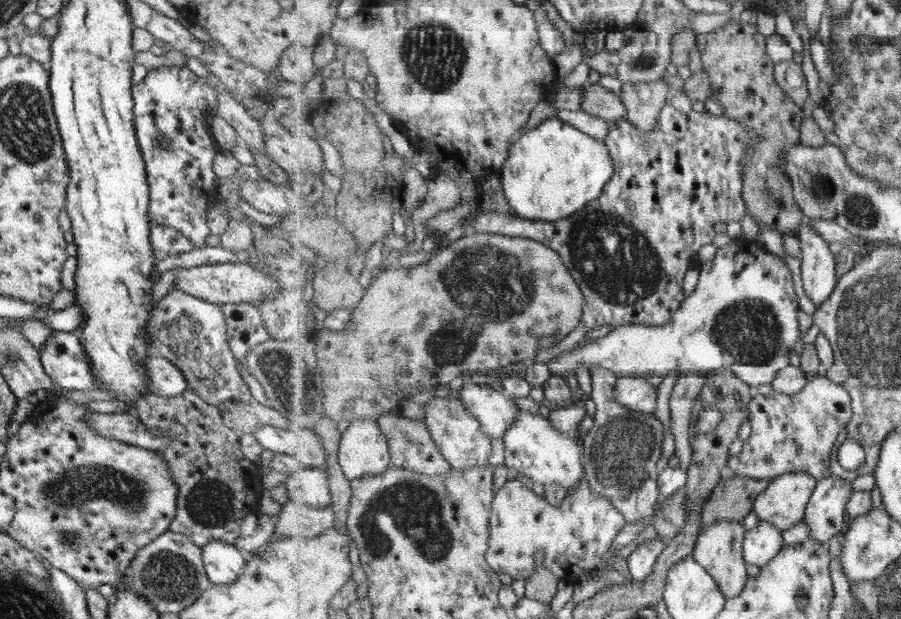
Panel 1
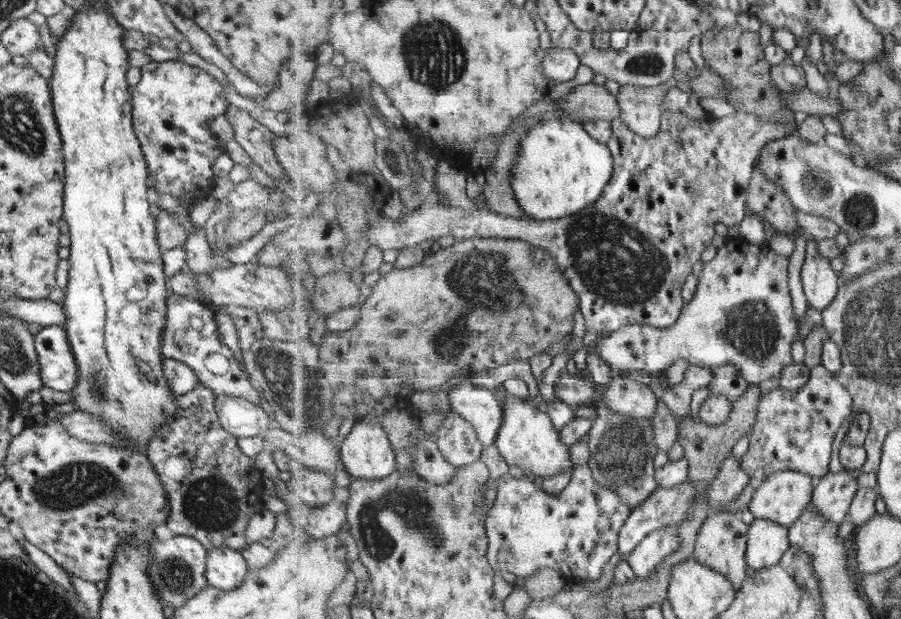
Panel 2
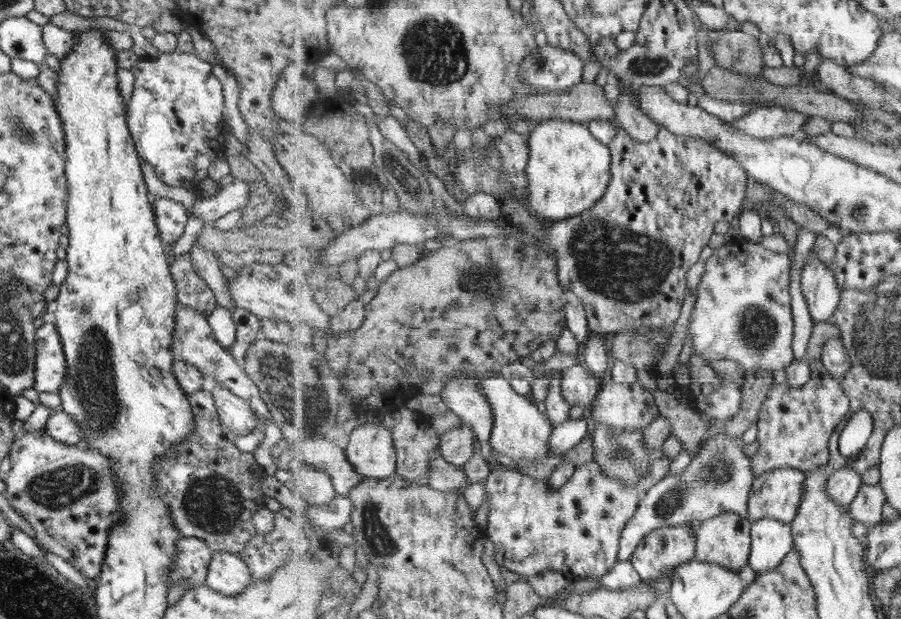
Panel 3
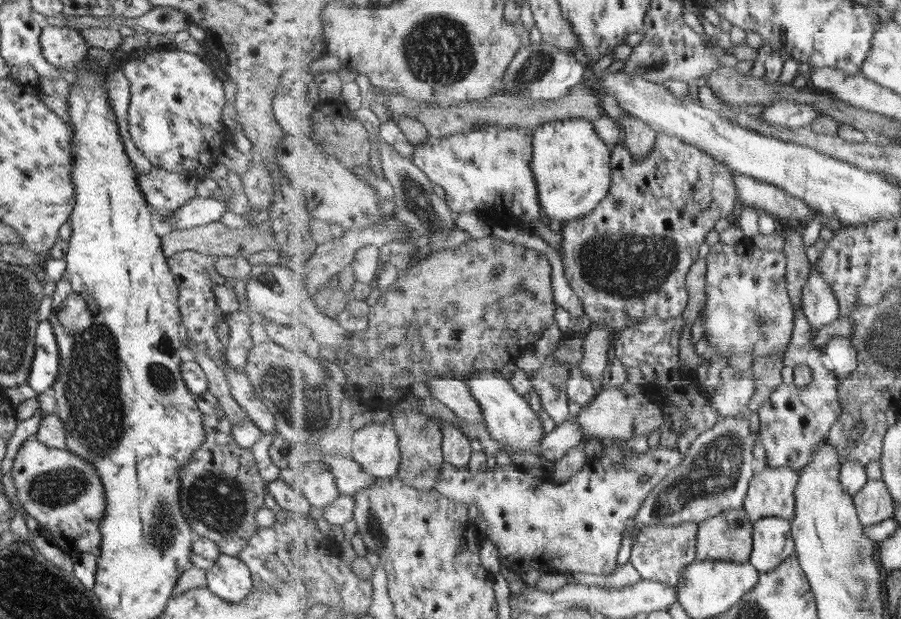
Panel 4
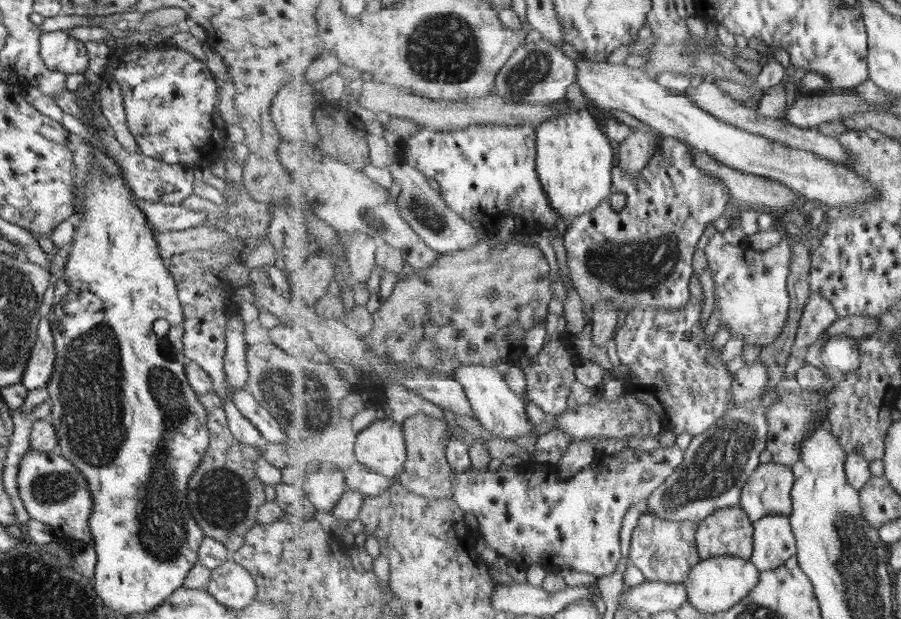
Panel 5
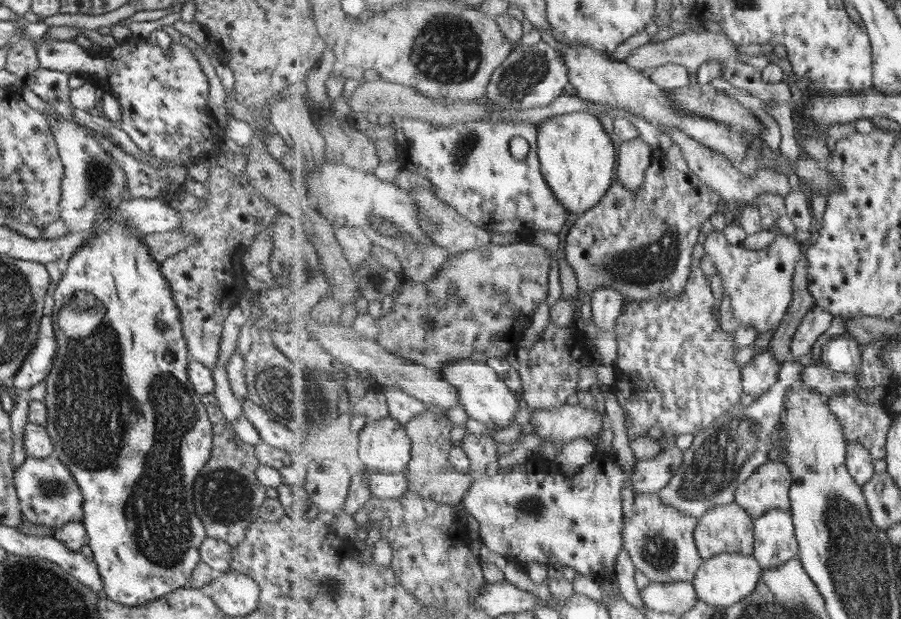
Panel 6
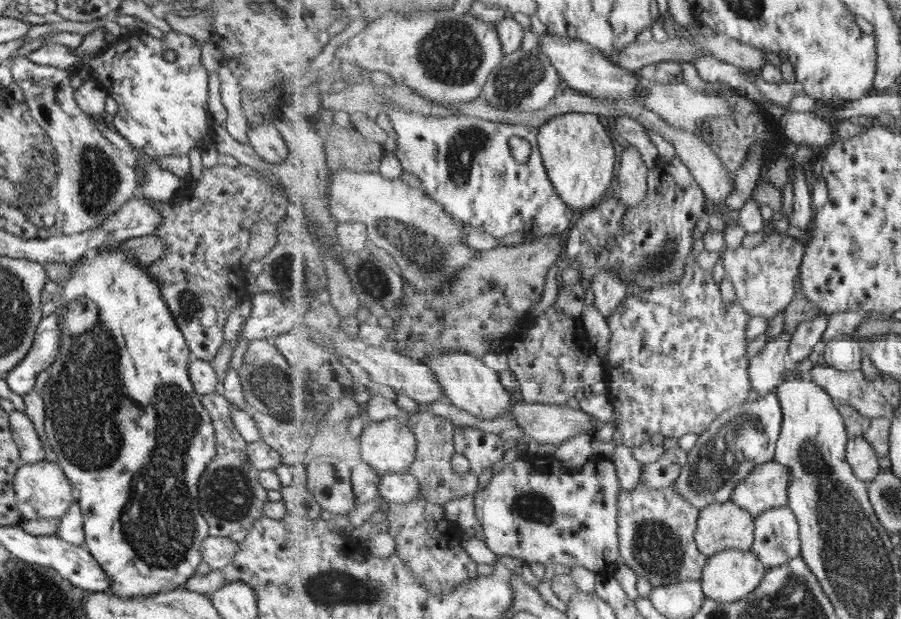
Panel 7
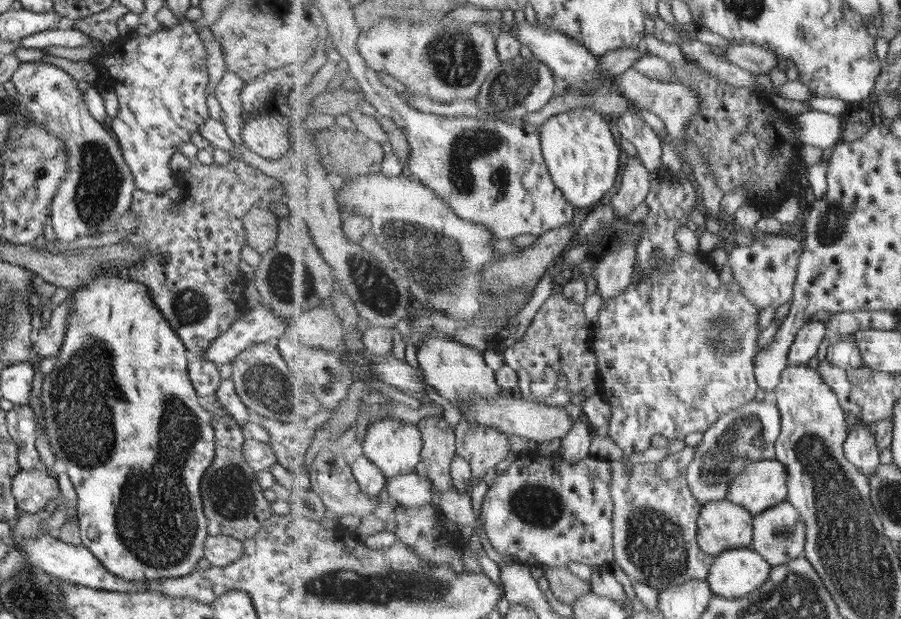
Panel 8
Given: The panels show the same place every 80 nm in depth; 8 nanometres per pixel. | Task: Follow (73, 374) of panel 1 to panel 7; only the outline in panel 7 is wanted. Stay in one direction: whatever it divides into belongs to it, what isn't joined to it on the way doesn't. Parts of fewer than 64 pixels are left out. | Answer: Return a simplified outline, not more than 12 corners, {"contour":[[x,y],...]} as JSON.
{"contour":[[53,314],[40,318],[31,348],[4,377],[21,397],[54,362],[60,344]]}

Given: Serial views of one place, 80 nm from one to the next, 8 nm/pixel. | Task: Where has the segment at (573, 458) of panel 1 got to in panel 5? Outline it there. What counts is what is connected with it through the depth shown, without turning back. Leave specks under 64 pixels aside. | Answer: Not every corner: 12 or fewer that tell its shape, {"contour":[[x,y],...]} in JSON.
{"contour":[[458,367],[461,383],[487,430],[528,436],[527,400],[495,367]]}

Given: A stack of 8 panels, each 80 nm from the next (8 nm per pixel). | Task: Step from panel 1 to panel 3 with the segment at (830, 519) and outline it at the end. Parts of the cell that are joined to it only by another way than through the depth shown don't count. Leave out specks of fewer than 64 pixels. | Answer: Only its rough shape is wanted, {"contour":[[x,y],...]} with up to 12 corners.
{"contour":[[849,462],[832,473],[828,493],[849,507],[863,485],[861,473]]}

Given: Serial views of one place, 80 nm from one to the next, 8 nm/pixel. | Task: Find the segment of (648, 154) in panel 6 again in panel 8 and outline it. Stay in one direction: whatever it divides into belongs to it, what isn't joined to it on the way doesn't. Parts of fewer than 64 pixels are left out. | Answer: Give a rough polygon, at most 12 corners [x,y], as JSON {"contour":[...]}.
{"contour":[[628,157],[620,189],[610,200],[628,215],[646,202],[651,171]]}

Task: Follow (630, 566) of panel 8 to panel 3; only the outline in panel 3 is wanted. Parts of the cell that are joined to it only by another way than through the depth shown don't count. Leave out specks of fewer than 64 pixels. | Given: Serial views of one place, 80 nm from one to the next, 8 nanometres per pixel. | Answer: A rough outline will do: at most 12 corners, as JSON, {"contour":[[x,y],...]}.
{"contour":[[697,529],[652,530],[630,560],[645,581],[695,560]]}

